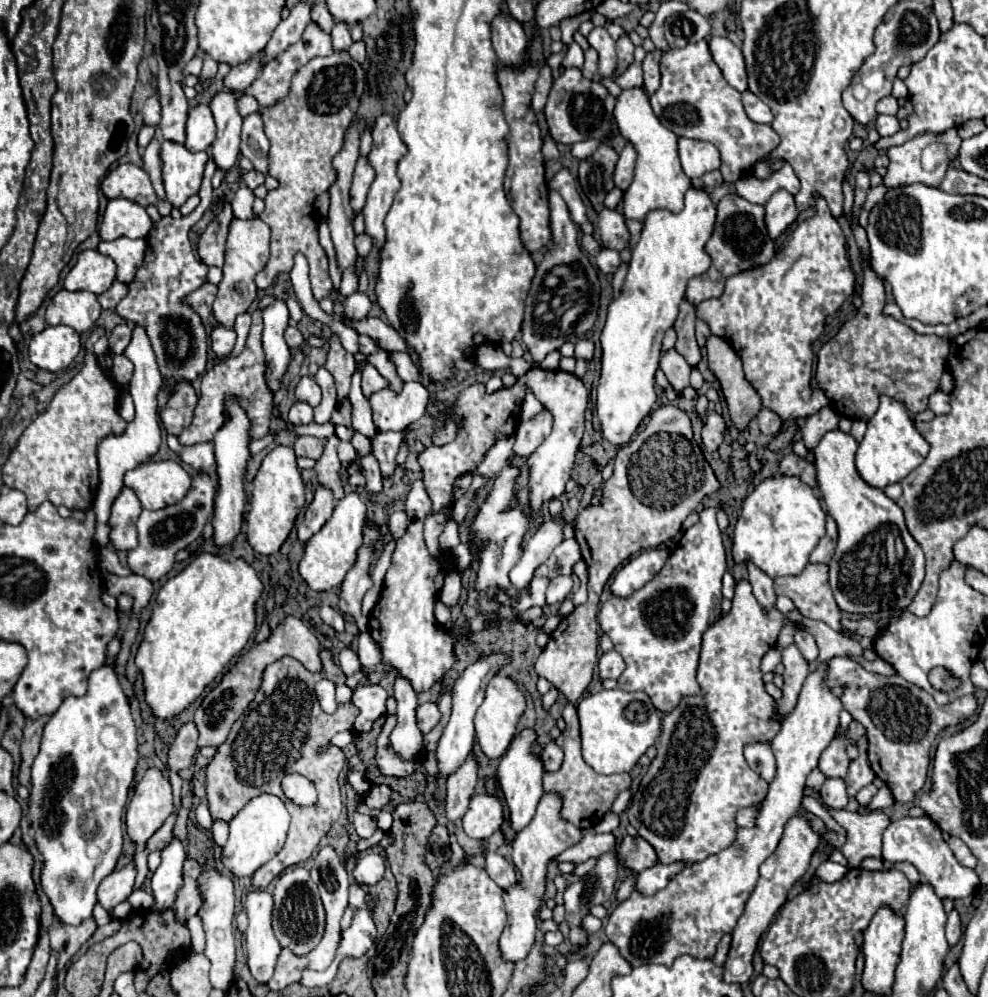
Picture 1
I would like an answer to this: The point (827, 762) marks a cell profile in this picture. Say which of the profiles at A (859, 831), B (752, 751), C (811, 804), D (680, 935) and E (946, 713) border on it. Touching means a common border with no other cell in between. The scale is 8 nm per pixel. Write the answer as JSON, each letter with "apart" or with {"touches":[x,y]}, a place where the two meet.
{"A":"apart","B":"apart","C":"apart","D":{"touches":[832,739]},"E":{"touches":[850,714]}}

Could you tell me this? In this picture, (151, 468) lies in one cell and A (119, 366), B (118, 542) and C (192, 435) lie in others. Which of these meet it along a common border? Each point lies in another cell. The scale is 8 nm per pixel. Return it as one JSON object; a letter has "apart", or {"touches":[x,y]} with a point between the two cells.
{"A":"apart","B":{"touches":[135,495]},"C":"apart"}

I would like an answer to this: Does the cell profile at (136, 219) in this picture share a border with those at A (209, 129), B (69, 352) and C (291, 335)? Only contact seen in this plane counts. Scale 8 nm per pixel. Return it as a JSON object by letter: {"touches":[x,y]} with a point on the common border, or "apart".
{"A":"apart","B":"apart","C":"apart"}

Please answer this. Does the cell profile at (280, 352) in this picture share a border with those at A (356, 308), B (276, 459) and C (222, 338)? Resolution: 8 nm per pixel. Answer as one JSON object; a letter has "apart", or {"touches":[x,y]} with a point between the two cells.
{"A":"apart","B":"apart","C":"apart"}

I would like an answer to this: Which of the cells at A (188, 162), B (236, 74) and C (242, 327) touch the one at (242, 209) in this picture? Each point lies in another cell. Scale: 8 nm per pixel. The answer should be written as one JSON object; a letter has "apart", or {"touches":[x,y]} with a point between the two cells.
{"A":"apart","B":"apart","C":"apart"}

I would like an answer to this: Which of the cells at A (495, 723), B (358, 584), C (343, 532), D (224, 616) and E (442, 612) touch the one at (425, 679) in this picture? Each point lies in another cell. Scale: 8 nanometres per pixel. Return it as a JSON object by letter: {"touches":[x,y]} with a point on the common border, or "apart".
{"A":"apart","B":{"touches":[367,623]},"C":"apart","D":"apart","E":{"touches":[436,619]}}

